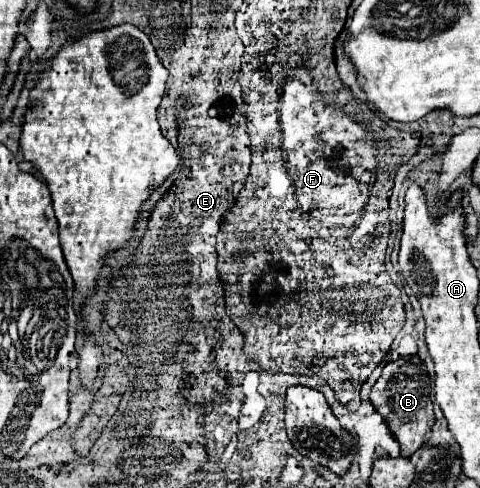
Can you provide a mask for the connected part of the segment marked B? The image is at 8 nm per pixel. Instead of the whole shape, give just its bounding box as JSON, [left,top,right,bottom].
[371,355,435,457]

